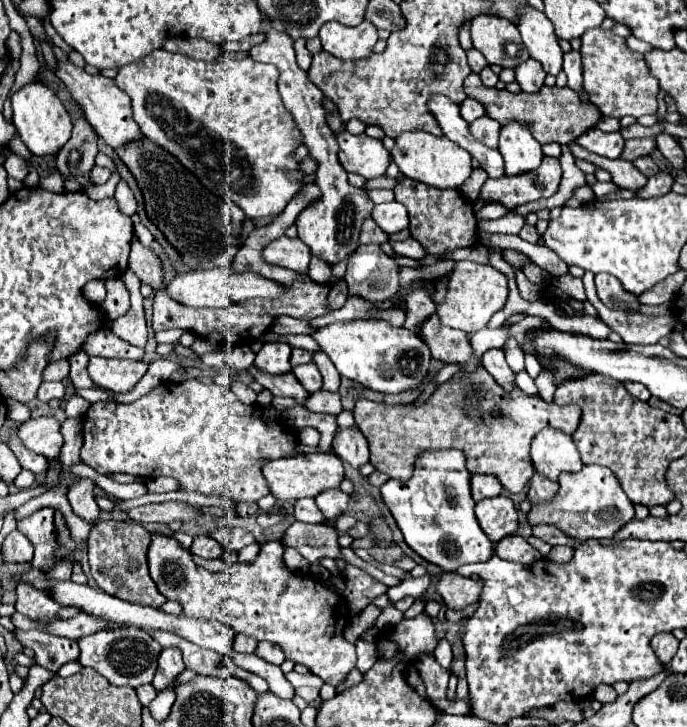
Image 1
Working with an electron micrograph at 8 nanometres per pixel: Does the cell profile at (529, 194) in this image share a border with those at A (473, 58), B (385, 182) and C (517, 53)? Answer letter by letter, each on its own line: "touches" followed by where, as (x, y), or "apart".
A: apart
B: apart
C: apart

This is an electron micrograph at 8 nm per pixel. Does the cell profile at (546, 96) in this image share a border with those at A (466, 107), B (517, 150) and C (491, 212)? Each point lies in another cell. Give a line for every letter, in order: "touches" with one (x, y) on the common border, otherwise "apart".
A: touches (479, 102)
B: touches (528, 127)
C: apart

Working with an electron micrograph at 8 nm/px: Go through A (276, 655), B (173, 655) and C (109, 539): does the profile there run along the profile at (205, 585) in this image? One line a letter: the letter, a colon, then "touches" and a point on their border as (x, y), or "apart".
A: touches (277, 646)
B: apart
C: touches (149, 571)

